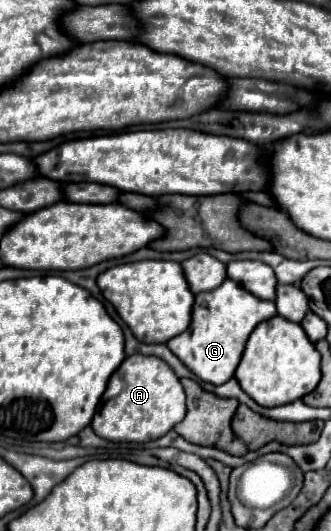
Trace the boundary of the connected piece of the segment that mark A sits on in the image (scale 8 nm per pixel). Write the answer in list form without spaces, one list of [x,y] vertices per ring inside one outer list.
[[[132,354],[112,374],[100,398],[98,412],[92,418],[92,428],[100,438],[112,442],[148,442],[164,436],[184,414],[184,390],[172,368],[156,356]]]

